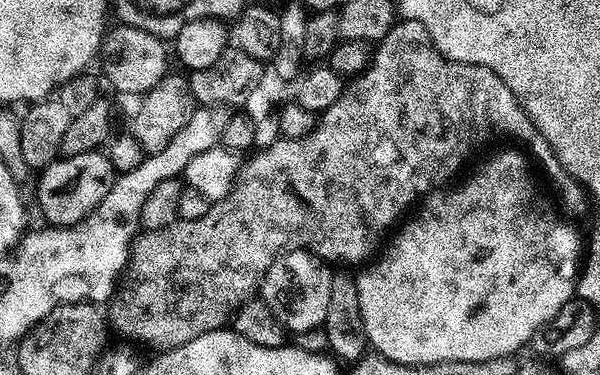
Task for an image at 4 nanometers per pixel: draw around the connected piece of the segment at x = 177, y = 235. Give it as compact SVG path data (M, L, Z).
M398 20L391 27L391 31L387 31L387 35L372 50L368 69L360 77L346 84L339 99L335 99L335 103L331 103L331 107L327 107L327 111L320 114L318 123L311 132L299 139L281 137L275 143L271 143L271 147L256 150L242 164L228 195L221 201L212 202L207 215L190 221L178 219L162 229L146 229L138 232L132 241L123 276L107 305L107 321L112 332L114 329L119 336L126 337L129 341L138 341L141 345L154 345L154 350L164 351L179 347L183 343L191 343L191 339L199 339L199 335L207 335L207 331L226 328L232 322L233 314L246 301L254 300L255 294L260 290L261 281L265 278L265 272L269 270L273 260L286 249L305 249L326 263L342 261L345 265L360 266L368 262L378 252L385 229L392 230L410 212L409 204L413 200L416 202L424 198L442 183L448 182L450 180L448 177L464 163L465 156L476 145L483 144L488 137L510 137L513 141L519 139L530 143L532 151L539 157L549 157L551 153L549 143L543 139L539 126L531 123L531 119L515 99L515 95L511 95L511 87L507 87L507 83L503 83L503 79L495 75L495 71L487 67L447 59L433 46L431 35L427 35L427 29L423 27L423 23Z

